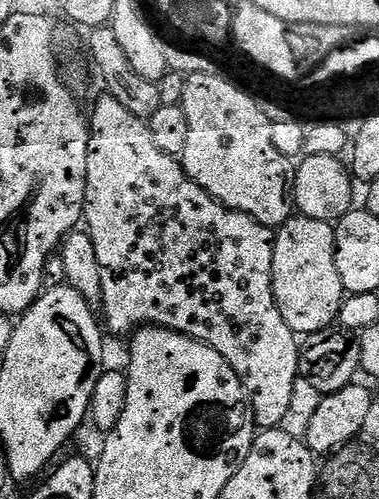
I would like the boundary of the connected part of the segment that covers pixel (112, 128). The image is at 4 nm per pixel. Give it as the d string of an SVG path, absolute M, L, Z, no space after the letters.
M108 94L94 104L94 113L89 113L88 123L90 126L90 141L88 142L88 170L86 171L86 211L84 224L92 238L92 246L96 246L96 259L100 262L100 280L102 282L101 315L104 317L104 328L107 333L115 332L118 336L129 337L139 328L157 326L170 328L173 332L179 332L190 336L194 340L202 340L212 350L219 352L236 370L240 382L250 399L250 405L254 411L254 422L259 429L277 428L284 422L284 414L288 414L288 405L292 403L292 386L298 381L298 358L300 355L300 340L295 332L290 329L288 322L280 314L276 306L276 298L272 290L272 258L274 257L275 229L267 224L261 224L248 214L240 210L225 208L223 204L213 200L206 191L196 182L192 182L186 176L186 171L175 157L169 156L156 142L150 133L150 125L141 120L136 114L132 114L116 102Z

